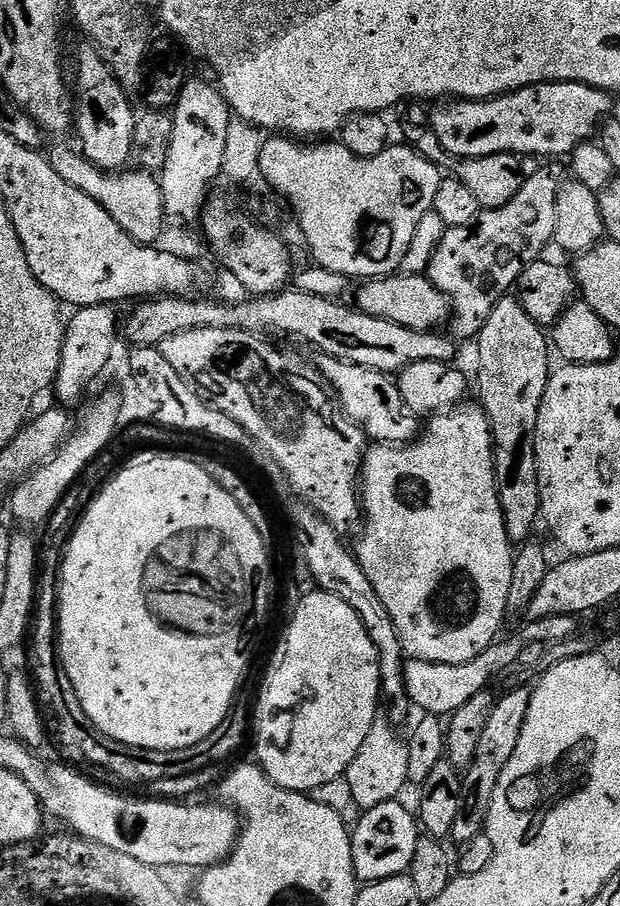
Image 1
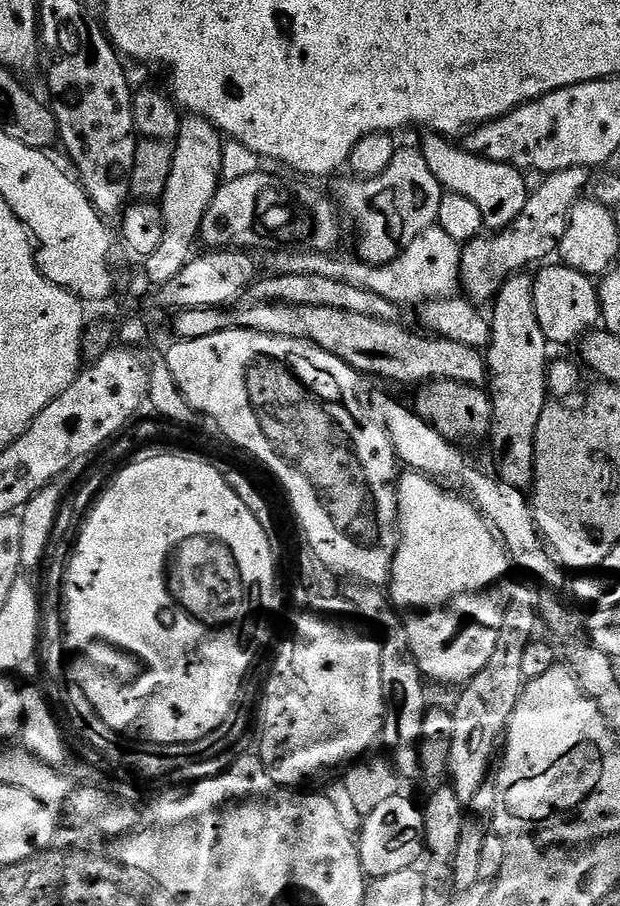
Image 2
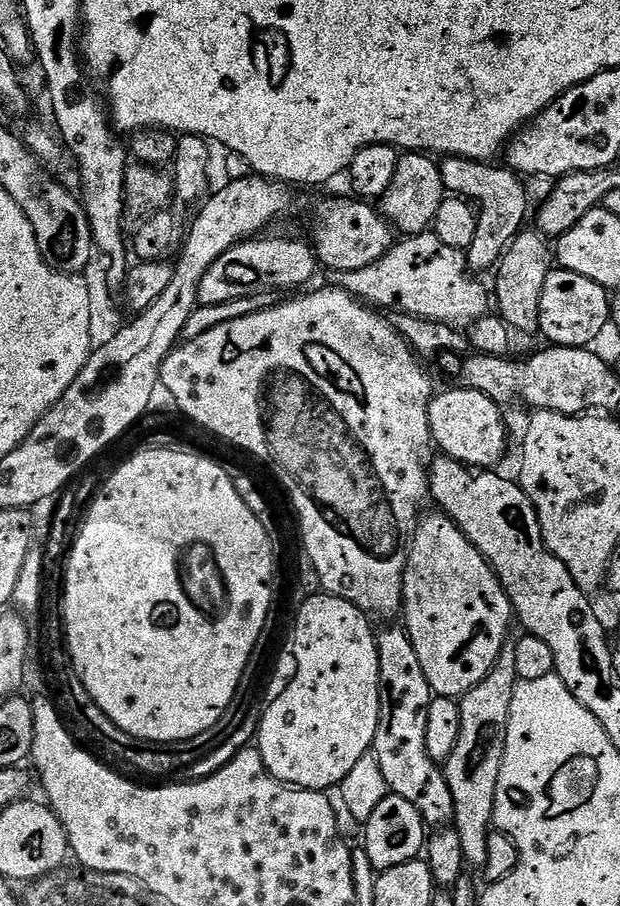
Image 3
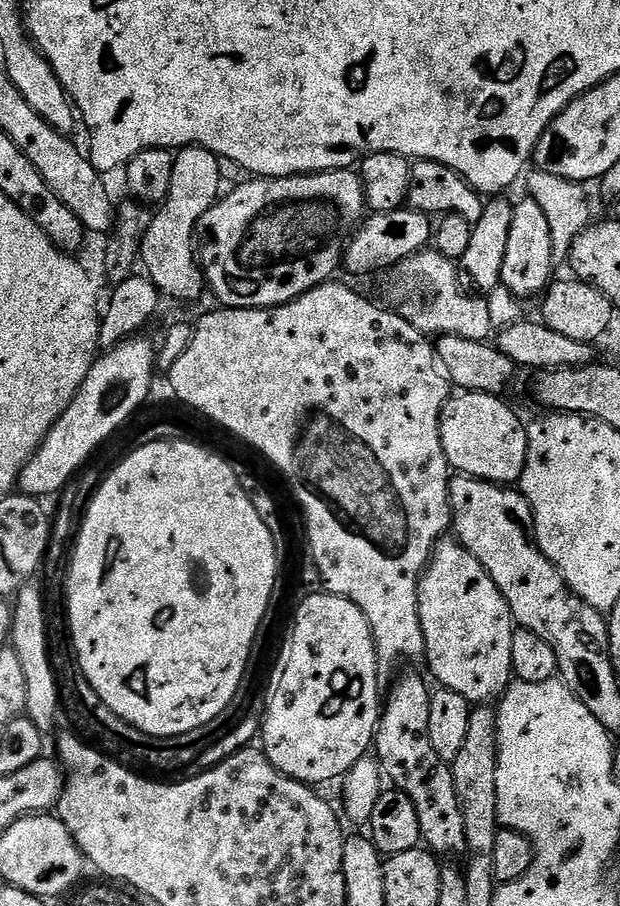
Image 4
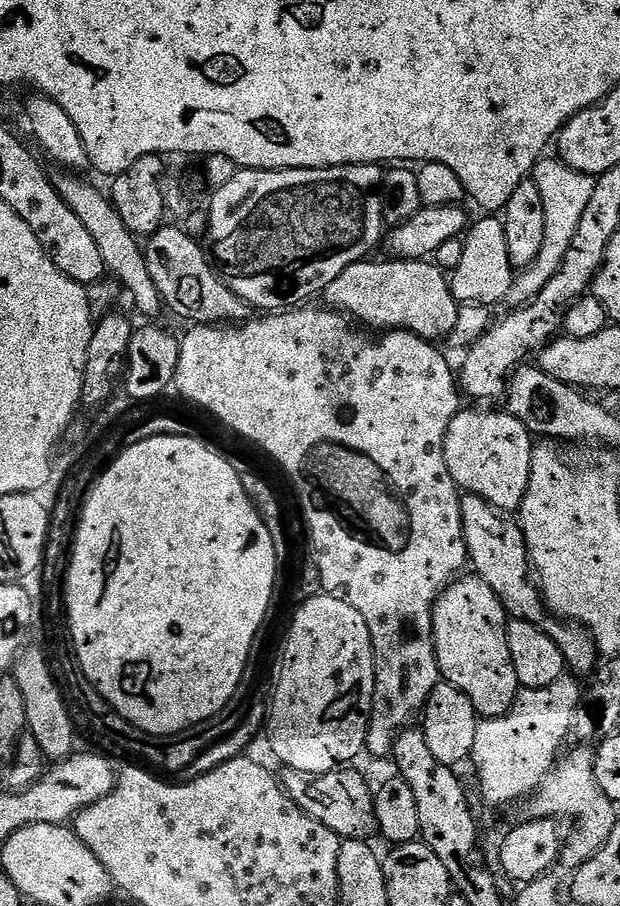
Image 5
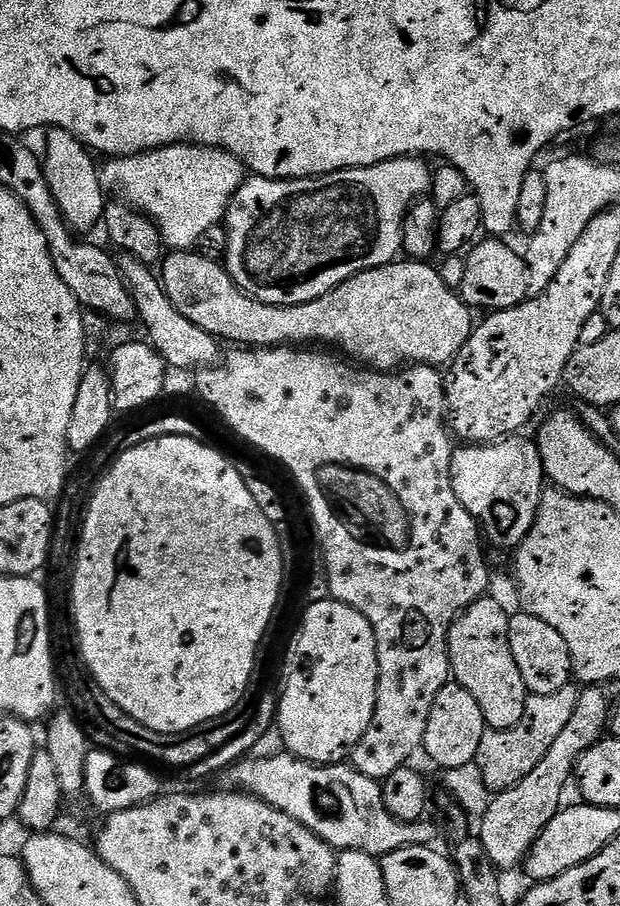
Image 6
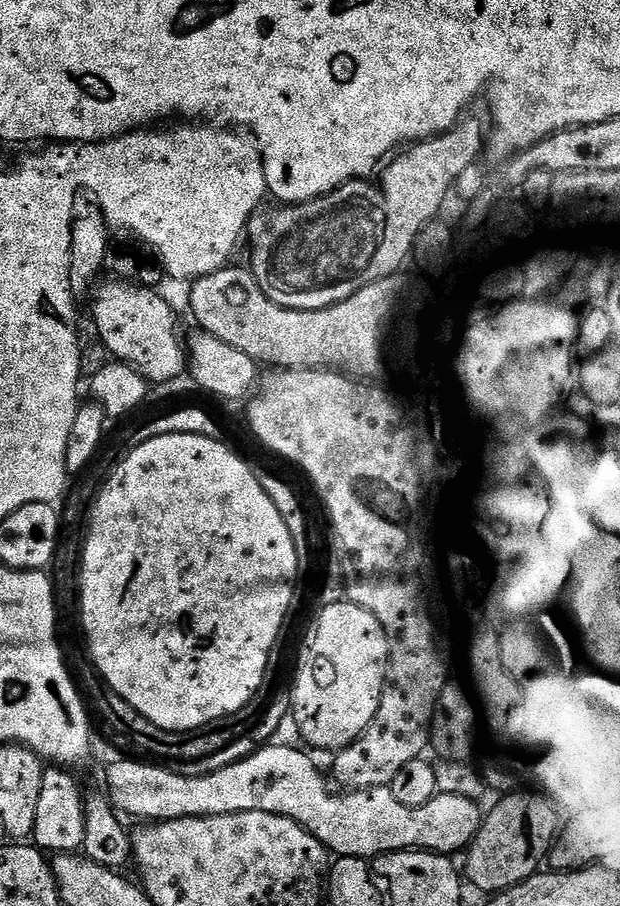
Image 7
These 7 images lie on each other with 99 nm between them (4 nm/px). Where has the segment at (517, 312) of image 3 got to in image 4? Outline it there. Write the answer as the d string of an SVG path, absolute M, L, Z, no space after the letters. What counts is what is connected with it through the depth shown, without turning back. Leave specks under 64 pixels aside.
M524 198L520 205L517 203L512 209L510 242L506 242L506 259L502 262L500 283L520 300L527 301L528 296L539 297L553 279L552 264L554 265L554 257L550 221L542 211L542 206L538 206L538 202Z

